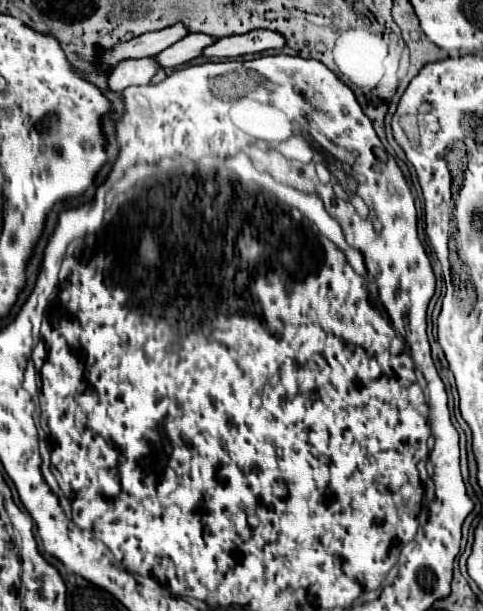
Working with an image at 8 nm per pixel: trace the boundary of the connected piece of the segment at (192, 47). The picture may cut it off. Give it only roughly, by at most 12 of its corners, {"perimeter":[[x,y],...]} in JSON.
{"perimeter":[[190,34],[156,58],[164,68],[186,64],[216,44],[216,36]]}

